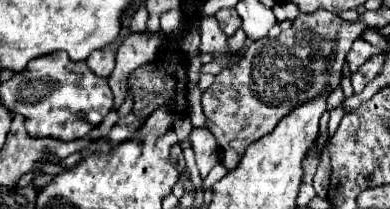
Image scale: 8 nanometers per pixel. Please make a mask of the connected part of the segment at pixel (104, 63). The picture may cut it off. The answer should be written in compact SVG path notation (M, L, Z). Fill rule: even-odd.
M99 50L93 52L87 58L87 66L99 76L99 78L107 78L115 66L115 54L111 50Z

